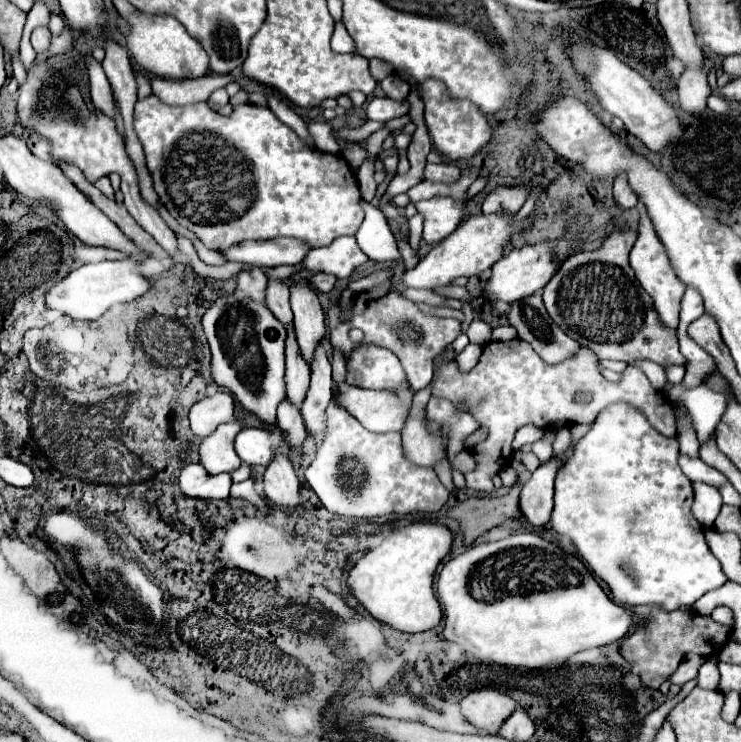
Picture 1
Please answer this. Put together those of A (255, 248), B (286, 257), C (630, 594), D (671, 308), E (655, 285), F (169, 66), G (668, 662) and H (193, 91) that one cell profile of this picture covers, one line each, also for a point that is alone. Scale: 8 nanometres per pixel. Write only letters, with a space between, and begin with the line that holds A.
A B
C
D E
F
G
H

